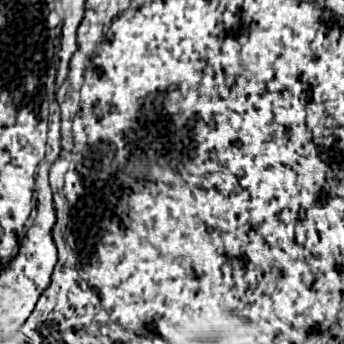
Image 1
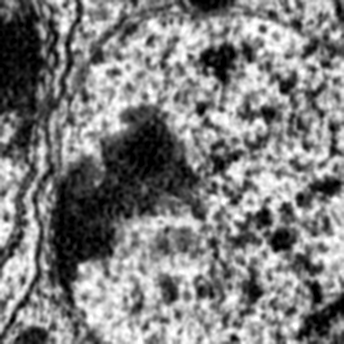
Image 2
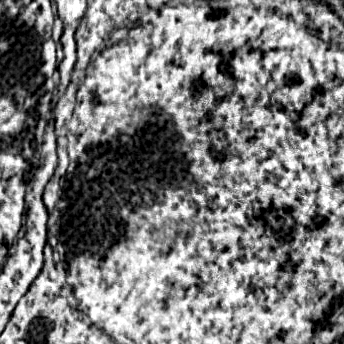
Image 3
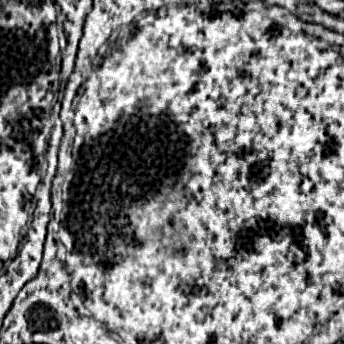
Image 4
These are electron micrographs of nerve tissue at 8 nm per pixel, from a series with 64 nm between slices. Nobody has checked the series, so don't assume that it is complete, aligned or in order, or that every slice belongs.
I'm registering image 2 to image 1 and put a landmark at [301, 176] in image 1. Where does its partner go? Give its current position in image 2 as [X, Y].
[284, 201]

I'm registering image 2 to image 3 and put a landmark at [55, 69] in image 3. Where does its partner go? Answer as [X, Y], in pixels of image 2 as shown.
[50, 75]

